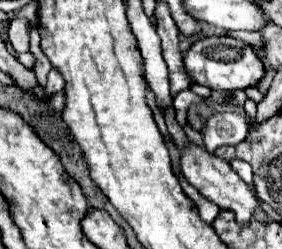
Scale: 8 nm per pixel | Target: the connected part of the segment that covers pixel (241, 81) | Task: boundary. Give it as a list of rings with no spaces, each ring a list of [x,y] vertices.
[[[214,36],[214,38],[200,38],[184,56],[184,66],[188,76],[202,86],[212,90],[246,90],[250,86],[258,86],[264,78],[266,68],[262,60],[256,56],[254,48],[244,44],[242,40],[228,38],[228,36]]]

